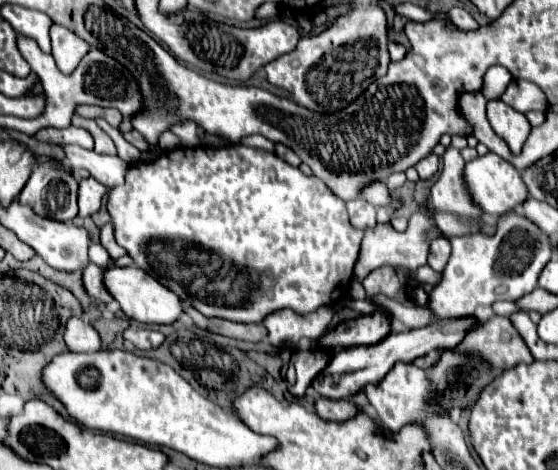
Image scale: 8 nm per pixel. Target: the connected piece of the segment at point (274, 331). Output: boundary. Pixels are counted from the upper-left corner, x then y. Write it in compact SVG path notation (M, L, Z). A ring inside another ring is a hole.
M322 307L310 315L298 315L290 309L280 309L278 313L270 313L266 321L262 321L268 329L270 345L288 345L294 347L302 337L318 339L324 335L328 323L332 321L334 309Z

